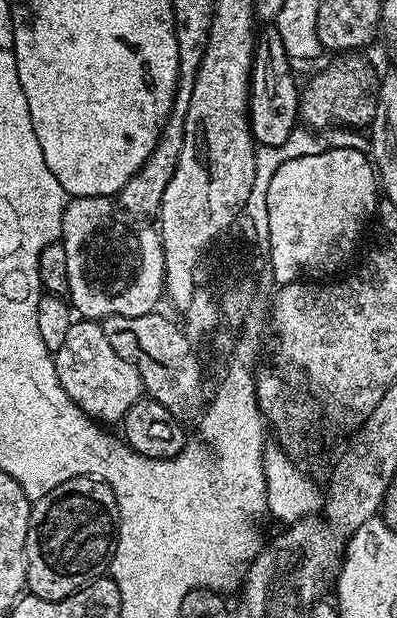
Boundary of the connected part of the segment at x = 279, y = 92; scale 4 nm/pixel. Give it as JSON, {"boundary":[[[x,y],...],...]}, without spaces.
{"boundary":[[[276,28],[261,31],[254,48],[254,69],[250,72],[250,131],[259,147],[282,146],[294,134],[294,125],[300,122],[300,82],[294,79],[290,71],[292,60],[280,40],[280,32]]]}

